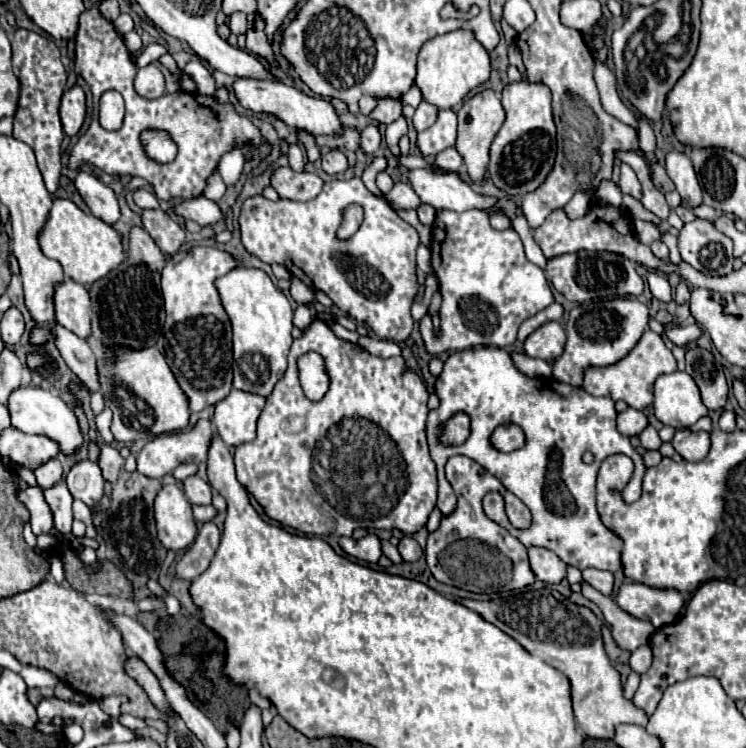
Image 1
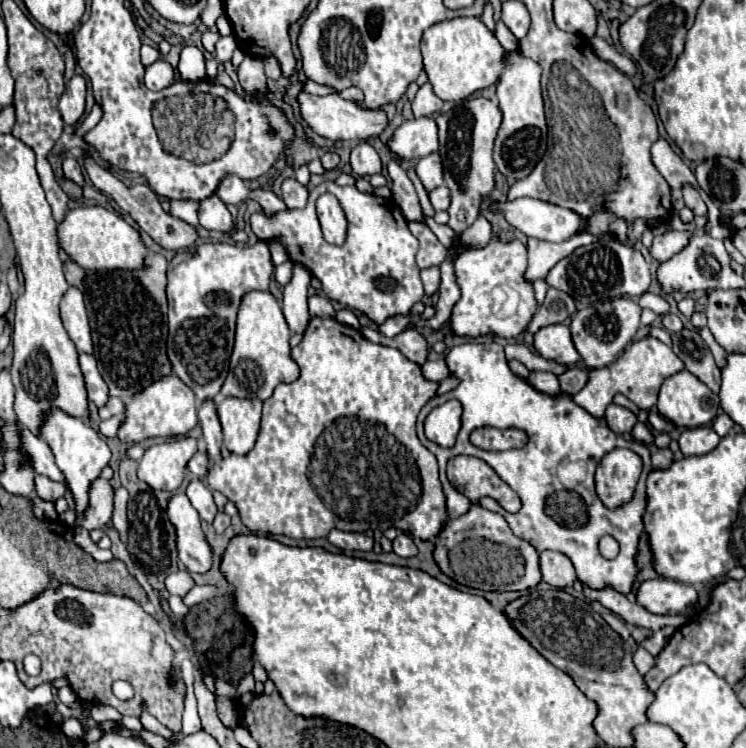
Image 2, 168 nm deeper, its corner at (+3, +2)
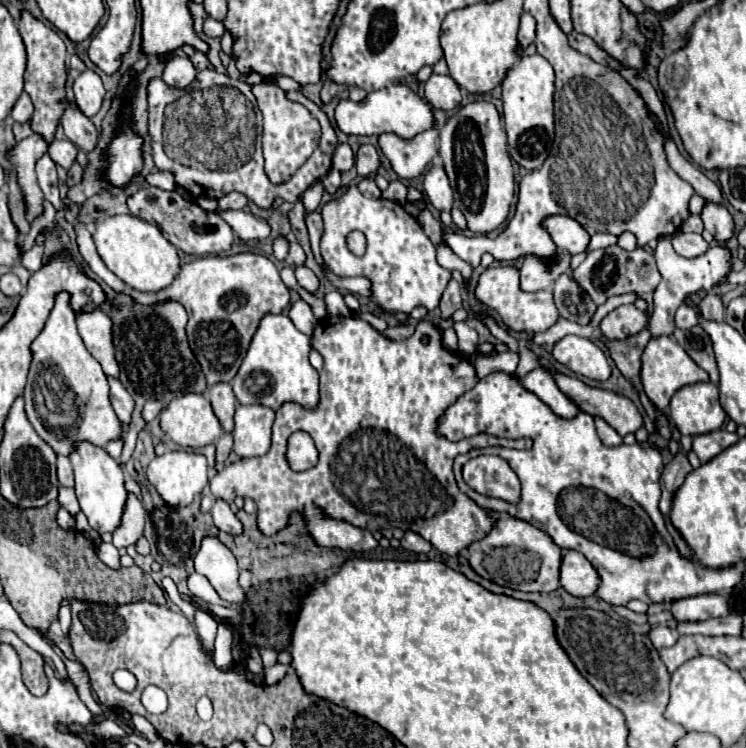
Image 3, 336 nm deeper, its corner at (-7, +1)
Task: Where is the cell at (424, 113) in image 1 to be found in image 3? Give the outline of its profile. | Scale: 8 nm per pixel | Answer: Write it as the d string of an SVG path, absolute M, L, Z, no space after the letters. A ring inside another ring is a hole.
M432 75L426 81L426 99L434 109L450 111L460 105L462 91L448 75Z

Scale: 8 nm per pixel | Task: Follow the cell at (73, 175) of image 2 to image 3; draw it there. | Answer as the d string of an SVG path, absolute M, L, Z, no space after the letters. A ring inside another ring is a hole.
M54 139L52 145L48 147L48 155L52 157L52 161L54 161L56 165L62 165L64 169L70 169L72 163L76 161L78 147L76 147L72 141L68 141L68 139L62 139L62 141Z

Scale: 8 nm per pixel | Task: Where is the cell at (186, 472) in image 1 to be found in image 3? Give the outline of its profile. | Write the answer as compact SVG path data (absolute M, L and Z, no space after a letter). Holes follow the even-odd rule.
M224 433L224 437L220 437L218 443L216 443L216 461L218 461L218 465L226 461L230 449L232 449L232 435Z

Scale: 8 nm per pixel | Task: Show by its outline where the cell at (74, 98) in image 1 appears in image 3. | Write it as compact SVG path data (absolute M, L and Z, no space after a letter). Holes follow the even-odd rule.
M94 71L80 73L74 81L74 97L76 97L76 107L86 117L96 115L104 99L104 87L100 77Z

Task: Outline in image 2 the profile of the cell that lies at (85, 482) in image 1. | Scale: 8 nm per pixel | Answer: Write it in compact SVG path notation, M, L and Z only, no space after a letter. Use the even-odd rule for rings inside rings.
M98 478L90 488L90 506L86 510L82 528L104 530L112 520L112 510L114 510L114 488L108 480Z

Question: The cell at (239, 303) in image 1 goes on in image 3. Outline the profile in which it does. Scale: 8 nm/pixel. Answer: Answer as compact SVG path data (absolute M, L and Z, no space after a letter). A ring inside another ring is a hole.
M266 313L252 337L250 349L242 361L240 371L232 379L234 395L244 405L266 405L278 409L284 401L296 401L304 407L316 407L318 401L318 373L308 361L310 337L300 333L288 315Z

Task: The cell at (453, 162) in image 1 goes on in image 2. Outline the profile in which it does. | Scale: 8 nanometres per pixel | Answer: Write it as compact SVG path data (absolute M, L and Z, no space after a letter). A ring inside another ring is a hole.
M434 152L434 154L428 154L428 156L420 158L416 162L416 176L420 178L420 182L426 188L426 192L442 186L444 180L442 180L442 160L440 160L440 154Z

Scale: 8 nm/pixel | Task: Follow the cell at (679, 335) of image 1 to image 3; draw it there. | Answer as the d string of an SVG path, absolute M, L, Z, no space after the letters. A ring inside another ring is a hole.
M706 295L700 301L700 309L708 321L720 321L720 323L724 321L724 305L718 295Z

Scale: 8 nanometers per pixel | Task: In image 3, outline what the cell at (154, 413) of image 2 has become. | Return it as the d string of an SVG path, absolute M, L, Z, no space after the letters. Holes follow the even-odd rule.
M186 393L172 399L158 415L160 429L182 447L204 447L222 433L212 405L202 393Z

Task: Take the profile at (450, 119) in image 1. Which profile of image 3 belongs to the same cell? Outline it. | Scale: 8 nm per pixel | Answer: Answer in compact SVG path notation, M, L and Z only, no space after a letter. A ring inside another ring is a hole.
M426 129L412 139L402 139L398 135L380 135L378 143L386 159L392 163L392 169L402 179L414 179L424 173L426 165L438 155L438 129Z

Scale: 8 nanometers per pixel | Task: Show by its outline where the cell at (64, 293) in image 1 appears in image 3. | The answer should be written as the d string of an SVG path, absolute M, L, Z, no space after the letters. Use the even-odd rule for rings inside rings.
M102 309L94 311L80 311L76 313L78 333L86 345L86 349L92 353L92 357L102 365L104 373L118 377L118 365L114 359L112 349L112 321Z

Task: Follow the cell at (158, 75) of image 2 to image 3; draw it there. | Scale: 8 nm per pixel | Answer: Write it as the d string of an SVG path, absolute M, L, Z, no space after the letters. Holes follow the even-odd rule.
M174 55L166 61L162 81L170 87L184 89L194 81L194 75L196 75L196 69L192 67L190 59L186 55Z

